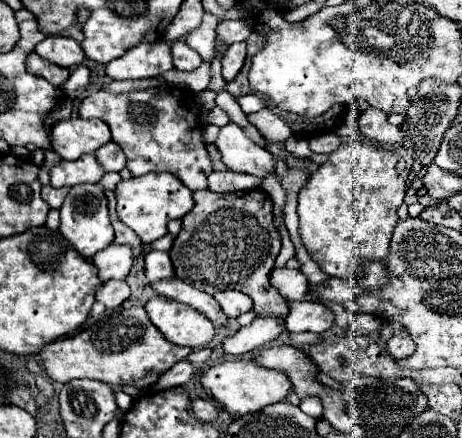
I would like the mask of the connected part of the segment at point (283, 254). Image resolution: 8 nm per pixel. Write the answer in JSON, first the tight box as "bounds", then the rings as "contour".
{"bounds":[274,234,294,268],"contour":[[[284,234],[284,236],[282,236],[282,250],[280,250],[280,254],[278,254],[276,262],[274,262],[274,268],[286,266],[286,260],[290,260],[292,256],[294,256],[294,246],[292,246],[292,242],[290,242],[290,236]]]}

